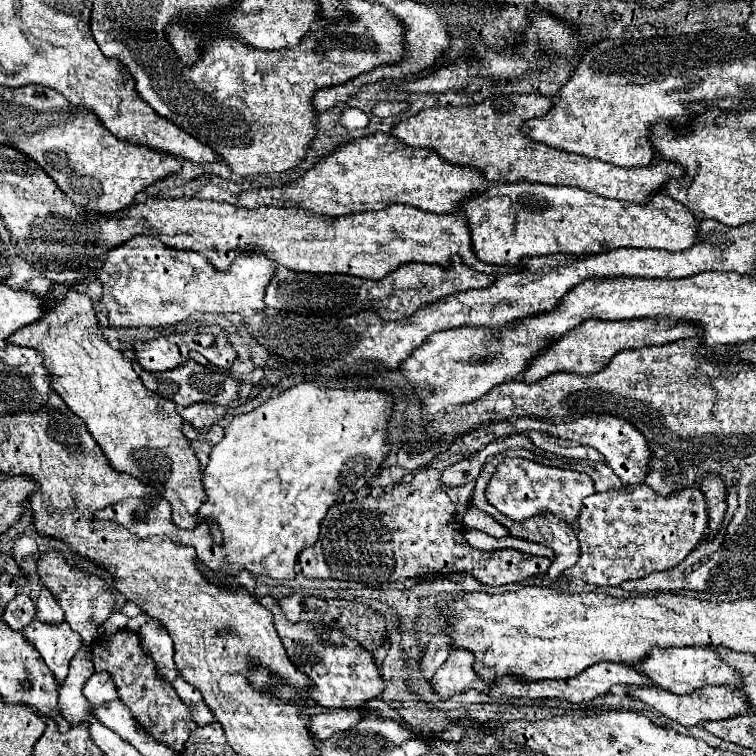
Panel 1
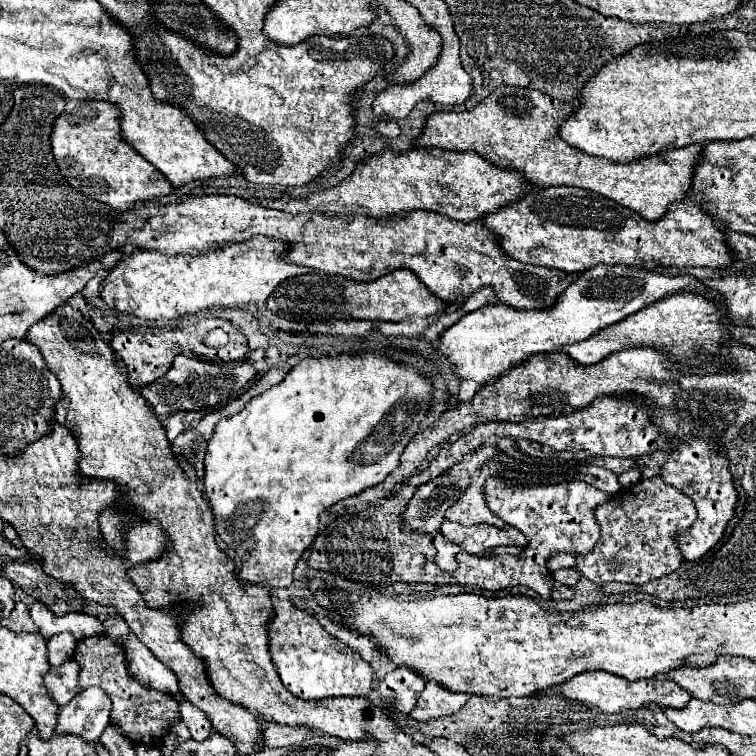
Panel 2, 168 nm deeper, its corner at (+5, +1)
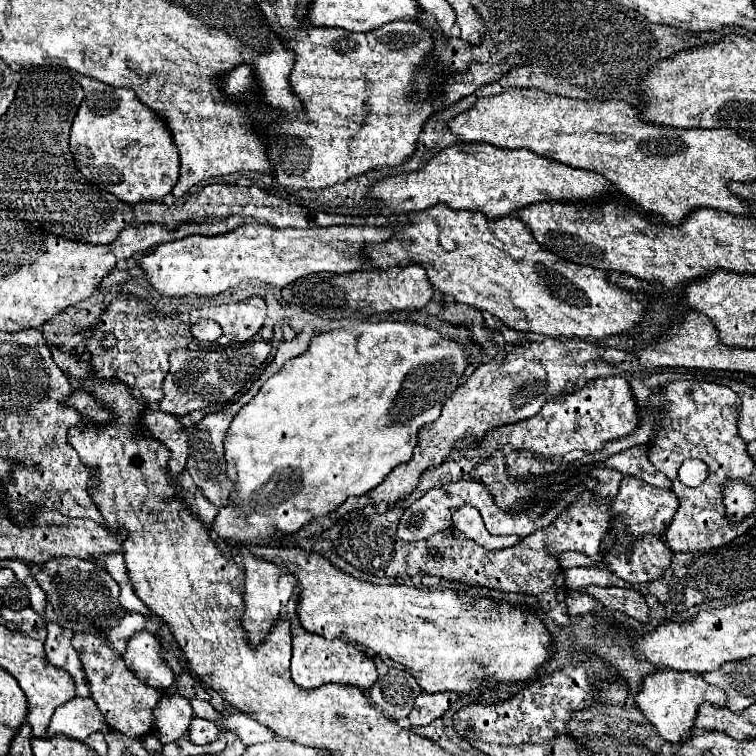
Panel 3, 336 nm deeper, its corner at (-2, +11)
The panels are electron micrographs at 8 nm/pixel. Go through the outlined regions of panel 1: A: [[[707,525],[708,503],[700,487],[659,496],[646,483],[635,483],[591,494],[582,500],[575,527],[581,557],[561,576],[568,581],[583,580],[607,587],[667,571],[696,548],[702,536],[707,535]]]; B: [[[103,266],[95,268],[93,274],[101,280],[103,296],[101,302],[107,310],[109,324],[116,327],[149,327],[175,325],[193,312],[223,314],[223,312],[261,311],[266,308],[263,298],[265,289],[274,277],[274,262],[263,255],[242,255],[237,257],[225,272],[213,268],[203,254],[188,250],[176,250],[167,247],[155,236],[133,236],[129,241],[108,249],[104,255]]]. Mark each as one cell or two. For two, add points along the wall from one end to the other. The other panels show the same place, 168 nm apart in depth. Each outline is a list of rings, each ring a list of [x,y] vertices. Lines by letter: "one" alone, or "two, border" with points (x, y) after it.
A: one
B: one

